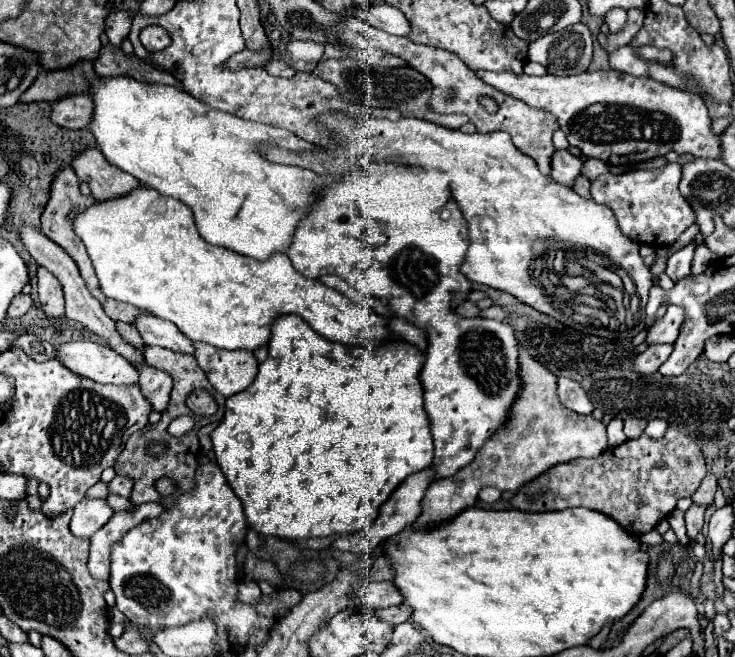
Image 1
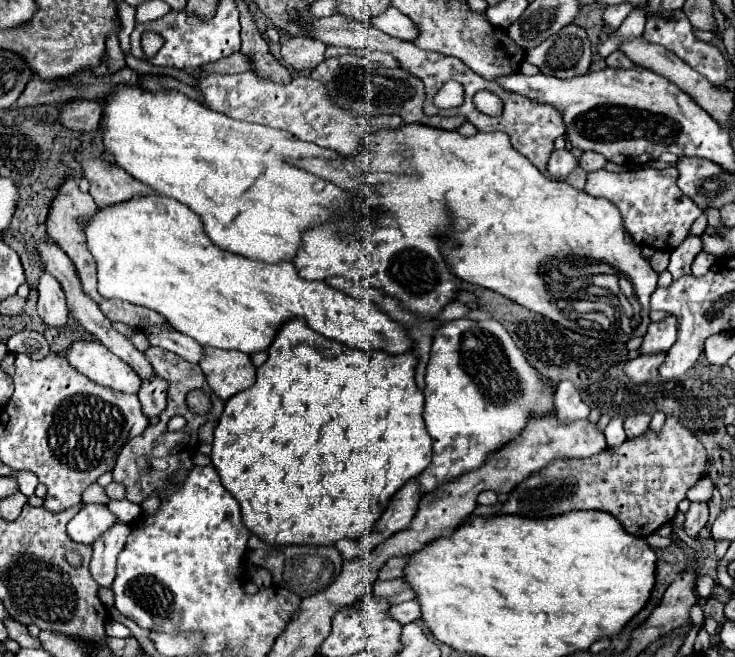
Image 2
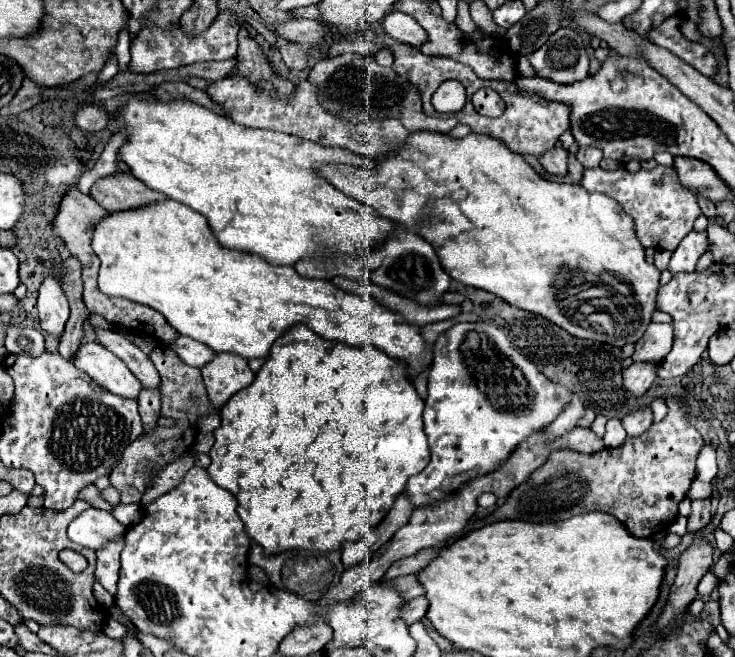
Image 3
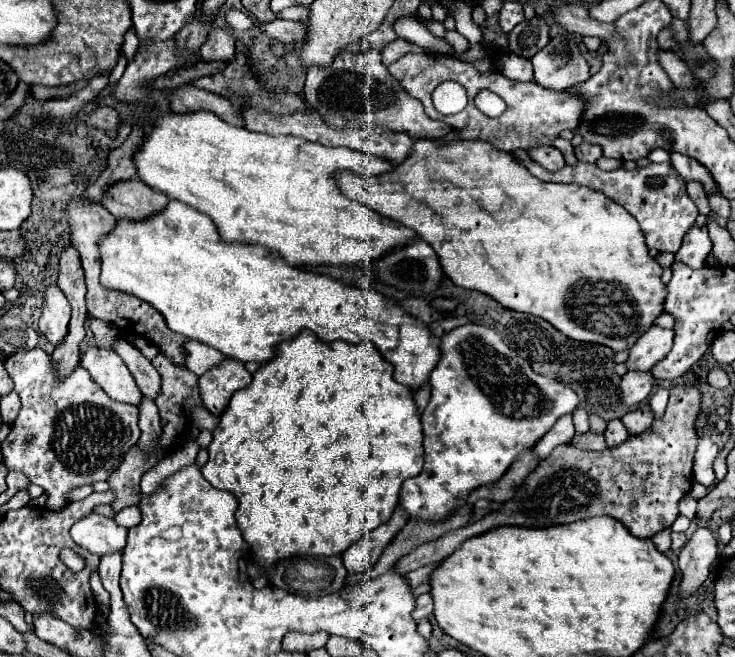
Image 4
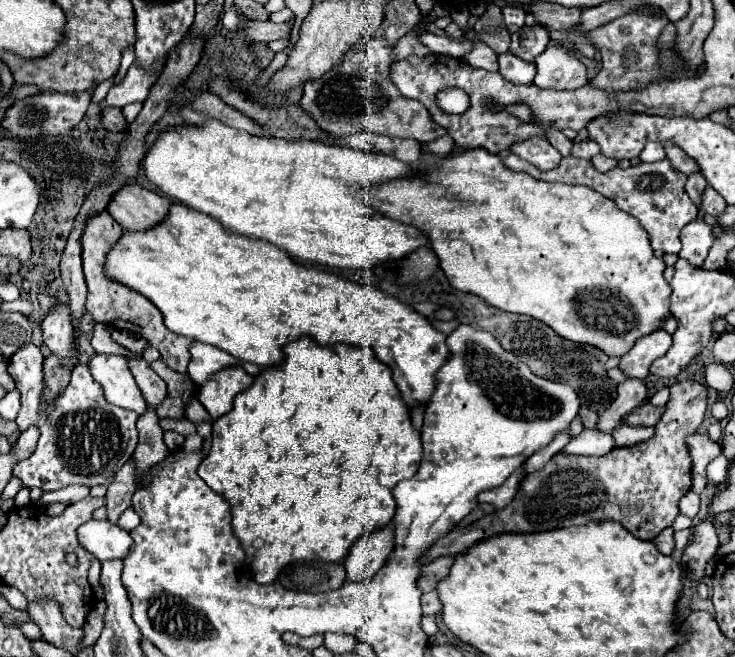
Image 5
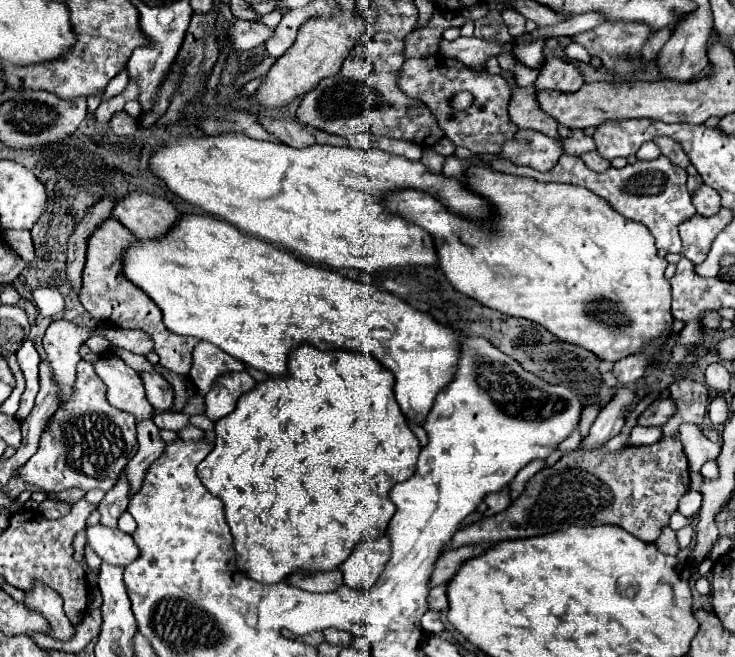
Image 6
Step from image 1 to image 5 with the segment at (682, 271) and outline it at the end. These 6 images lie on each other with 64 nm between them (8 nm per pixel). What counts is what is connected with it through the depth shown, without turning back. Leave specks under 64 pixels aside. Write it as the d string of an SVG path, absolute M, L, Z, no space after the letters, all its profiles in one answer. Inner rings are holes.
M698 216L696 220L692 220L682 228L680 240L682 250L678 256L688 260L692 266L702 266L710 246L714 244L714 226L706 224L706 220Z

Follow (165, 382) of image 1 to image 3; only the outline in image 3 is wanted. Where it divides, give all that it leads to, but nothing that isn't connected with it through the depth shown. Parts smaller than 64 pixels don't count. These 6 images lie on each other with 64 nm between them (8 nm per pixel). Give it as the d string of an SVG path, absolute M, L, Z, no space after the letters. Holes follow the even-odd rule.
M142 390L138 396L138 412L144 424L144 432L152 432L158 426L160 418L160 390Z

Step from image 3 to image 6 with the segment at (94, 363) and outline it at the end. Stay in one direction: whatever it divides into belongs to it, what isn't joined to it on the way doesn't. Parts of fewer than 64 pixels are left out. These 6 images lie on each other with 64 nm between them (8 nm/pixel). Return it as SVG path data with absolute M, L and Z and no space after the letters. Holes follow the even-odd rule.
M102 356L94 364L94 370L108 386L108 402L114 408L130 412L138 422L154 416L154 408L146 400L146 390L140 374L126 366L122 358Z

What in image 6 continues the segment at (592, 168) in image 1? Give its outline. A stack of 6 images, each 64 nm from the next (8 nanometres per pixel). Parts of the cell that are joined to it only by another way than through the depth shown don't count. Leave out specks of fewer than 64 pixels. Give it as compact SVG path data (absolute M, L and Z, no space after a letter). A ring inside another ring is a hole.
M572 128L572 136L564 140L564 152L566 154L580 156L584 152L592 152L594 148L596 148L594 140L590 136L586 136L582 130L576 130L576 128Z

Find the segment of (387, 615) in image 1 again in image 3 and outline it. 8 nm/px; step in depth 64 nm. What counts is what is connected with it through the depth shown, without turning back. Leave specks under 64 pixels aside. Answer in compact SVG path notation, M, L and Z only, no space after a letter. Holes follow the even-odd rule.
M418 596L416 600L410 600L410 602L404 606L402 616L404 616L404 622L414 624L414 622L422 620L422 618L426 616L426 612L428 612L428 600L426 600L424 596Z

